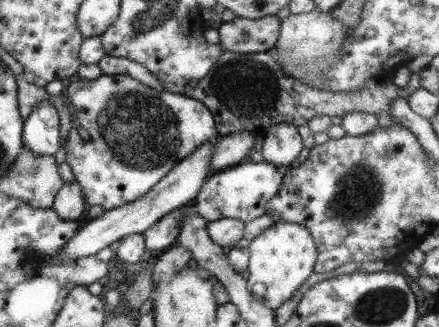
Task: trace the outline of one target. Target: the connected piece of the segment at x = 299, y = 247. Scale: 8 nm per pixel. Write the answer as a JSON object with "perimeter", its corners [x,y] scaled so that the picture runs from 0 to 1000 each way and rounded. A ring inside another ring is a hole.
{"perimeter":[[[620,682],[563,755],[563,887],[585,930],[626,948],[651,914],[667,905],[702,844],[713,835],[722,771],[708,719],[683,685]]]}

